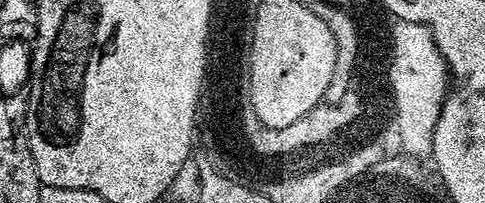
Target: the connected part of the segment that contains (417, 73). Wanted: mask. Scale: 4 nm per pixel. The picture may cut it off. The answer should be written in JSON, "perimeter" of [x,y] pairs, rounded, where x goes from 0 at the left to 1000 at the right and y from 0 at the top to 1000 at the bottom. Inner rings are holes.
{"perimeter":[[[839,108],[816,148],[814,340],[808,340],[808,404],[814,409],[816,498],[823,507],[823,596],[812,635],[829,660],[831,700],[841,704],[833,759],[866,778],[889,764],[895,631],[903,611],[907,542],[928,438],[924,310],[899,232],[895,177],[870,118]]]}

